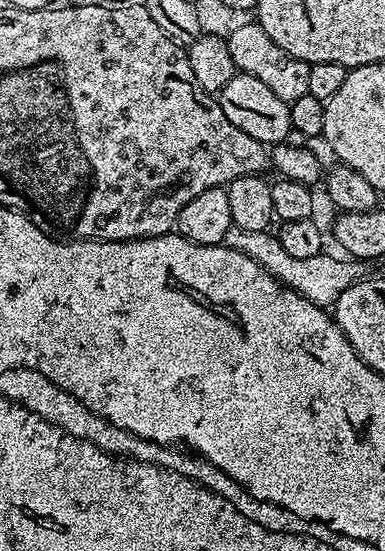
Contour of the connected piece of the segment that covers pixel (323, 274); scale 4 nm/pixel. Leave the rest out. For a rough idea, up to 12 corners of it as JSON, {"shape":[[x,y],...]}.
{"shape":[[227,228],[224,245],[318,304],[337,302],[362,263],[290,256],[276,233]]}

